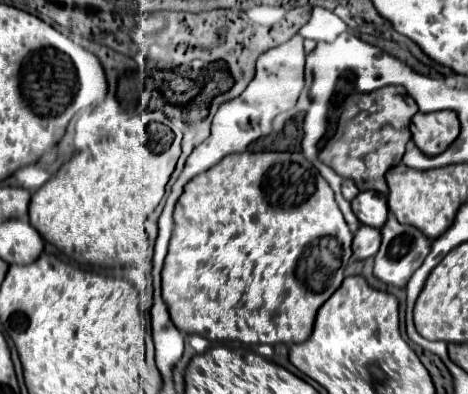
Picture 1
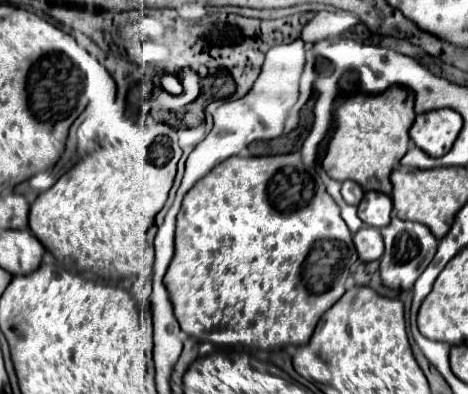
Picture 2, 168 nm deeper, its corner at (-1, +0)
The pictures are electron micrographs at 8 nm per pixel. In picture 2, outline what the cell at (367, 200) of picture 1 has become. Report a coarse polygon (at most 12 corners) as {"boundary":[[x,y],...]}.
{"boundary":[[367,191],[359,203],[359,219],[371,227],[391,221],[391,197]]}

